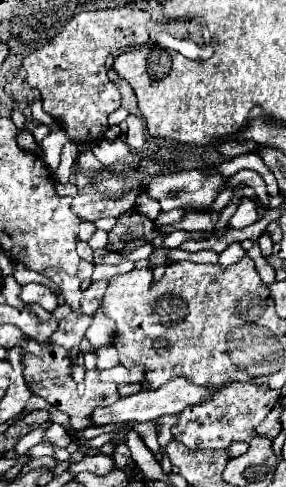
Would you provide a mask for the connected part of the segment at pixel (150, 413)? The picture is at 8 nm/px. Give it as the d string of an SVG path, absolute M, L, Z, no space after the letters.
M175 377L171 381L167 381L165 385L161 385L159 389L147 389L147 391L139 391L131 397L123 397L117 403L97 409L93 413L93 423L97 427L101 425L133 425L133 423L145 423L145 421L155 421L161 415L167 413L181 413L185 407L189 405L201 405L205 401L209 401L217 391L221 391L223 385L195 385L191 383L187 377Z

